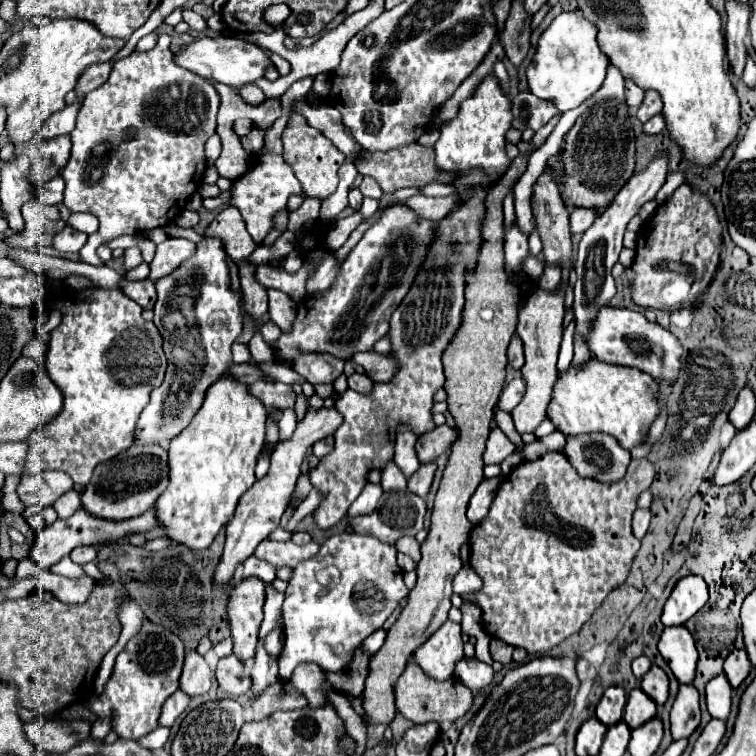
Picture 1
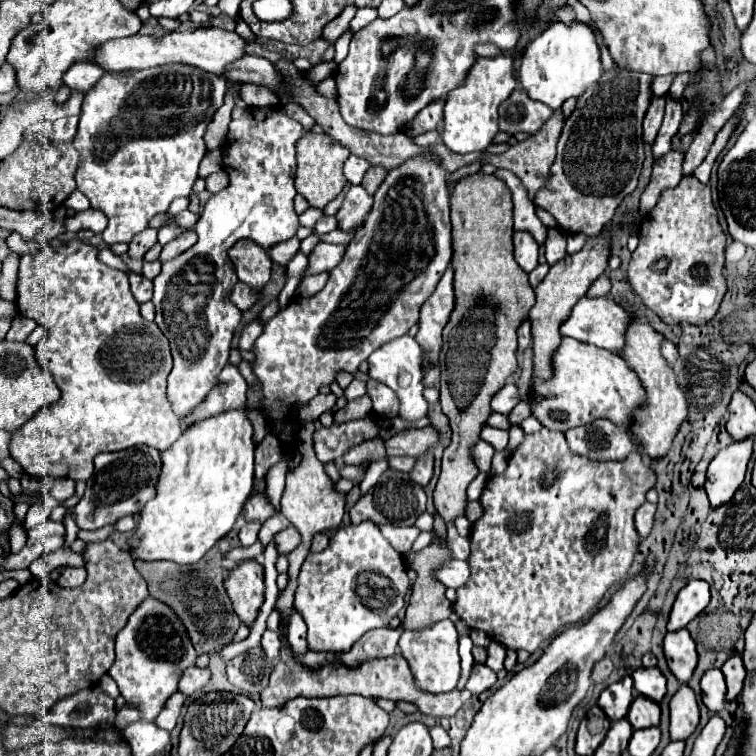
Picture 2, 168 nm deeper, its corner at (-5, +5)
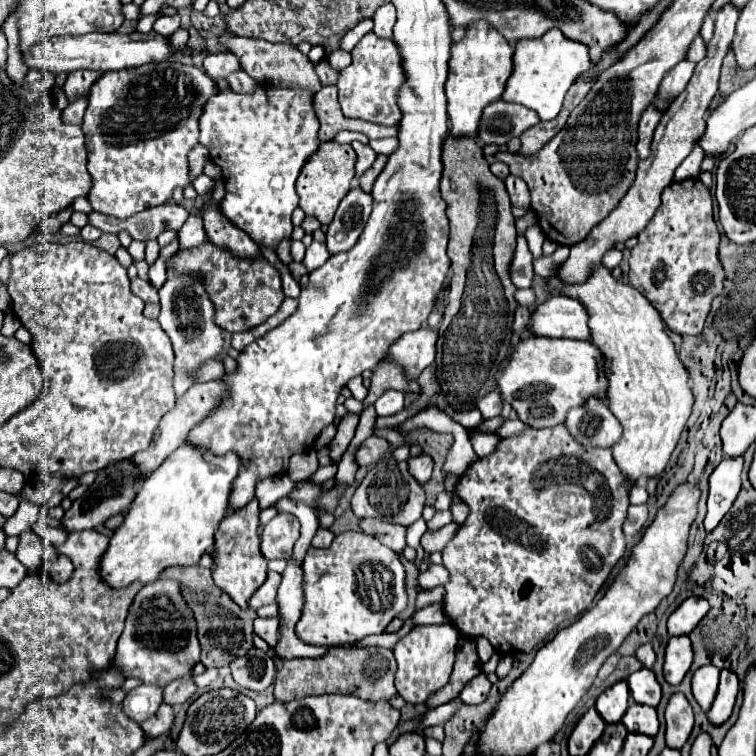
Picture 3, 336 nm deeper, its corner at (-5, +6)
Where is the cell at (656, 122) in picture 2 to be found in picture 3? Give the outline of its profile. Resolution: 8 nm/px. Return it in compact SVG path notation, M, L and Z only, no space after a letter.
M651 103L649 109L643 111L641 121L639 121L639 143L637 143L637 151L639 151L639 159L649 157L651 153L651 145L653 145L653 133L661 121L663 113Z

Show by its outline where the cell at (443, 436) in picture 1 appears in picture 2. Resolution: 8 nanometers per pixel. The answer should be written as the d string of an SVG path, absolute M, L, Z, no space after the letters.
M427 426L421 430L405 430L391 436L385 440L385 452L387 456L419 456L433 444L437 444L437 432L435 428Z

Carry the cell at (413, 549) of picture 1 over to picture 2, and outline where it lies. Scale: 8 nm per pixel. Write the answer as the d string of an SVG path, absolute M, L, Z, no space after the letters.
M383 524L379 526L381 534L389 540L389 544L399 552L399 554L405 554L411 550L415 538L419 536L419 530L415 526L409 526L409 528L401 528L401 526L393 526L393 524Z

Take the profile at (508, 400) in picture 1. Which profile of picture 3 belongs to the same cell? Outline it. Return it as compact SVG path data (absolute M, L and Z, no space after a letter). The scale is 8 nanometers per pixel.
M497 389L491 391L487 397L483 397L483 399L477 403L477 409L481 411L481 415L483 415L485 419L491 419L491 417L501 415L501 409L503 409L501 393L499 393Z

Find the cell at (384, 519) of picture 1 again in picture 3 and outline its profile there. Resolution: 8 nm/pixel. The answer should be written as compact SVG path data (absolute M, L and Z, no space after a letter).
M383 459L379 463L375 463L367 471L365 479L361 481L361 485L357 487L357 491L351 499L351 509L359 519L375 517L375 519L399 523L399 525L405 525L405 527L409 527L413 521L417 521L421 517L423 507L425 507L425 491L409 475L407 461L397 463L393 459Z

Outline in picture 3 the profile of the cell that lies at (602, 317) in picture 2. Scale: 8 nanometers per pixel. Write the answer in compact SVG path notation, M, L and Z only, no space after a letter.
M567 295L547 299L531 317L529 329L541 337L589 339L589 313L581 301Z

